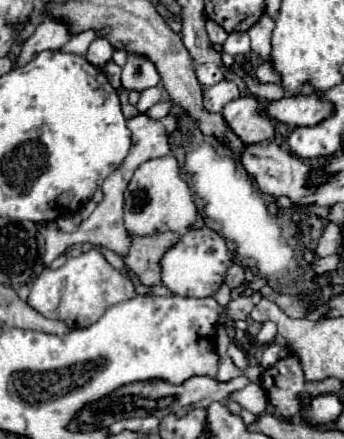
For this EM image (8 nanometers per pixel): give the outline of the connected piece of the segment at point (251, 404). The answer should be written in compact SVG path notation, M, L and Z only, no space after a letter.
M250 382L246 388L232 392L232 394L228 396L228 400L238 402L242 408L250 410L250 412L256 414L256 416L260 416L260 414L266 410L266 404L268 404L268 402L266 402L266 394L262 394L260 384L256 384L256 382Z

